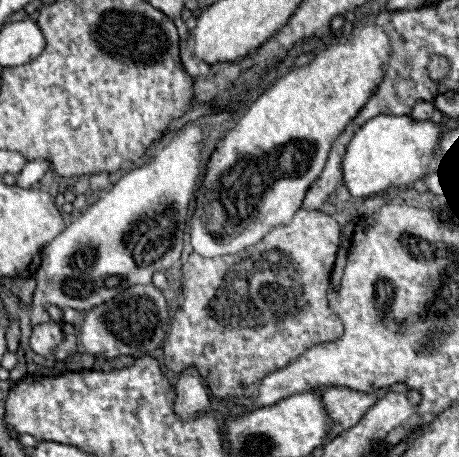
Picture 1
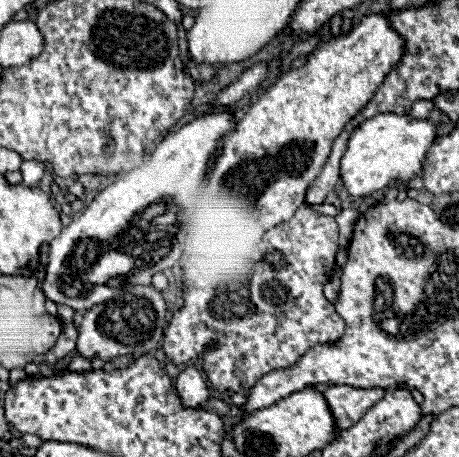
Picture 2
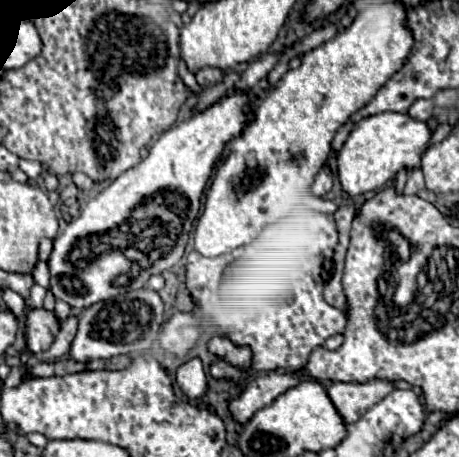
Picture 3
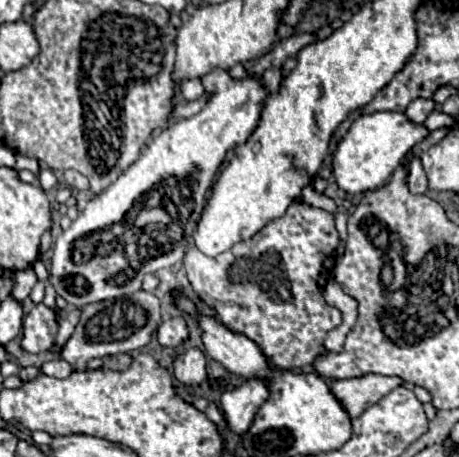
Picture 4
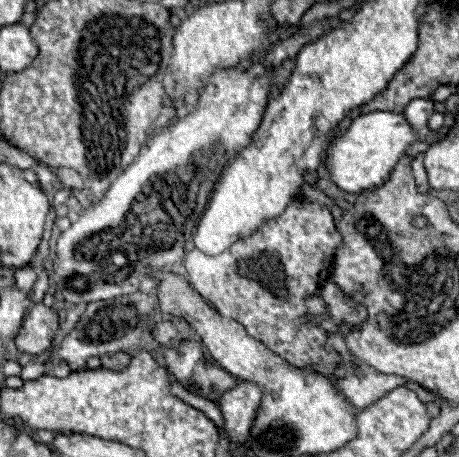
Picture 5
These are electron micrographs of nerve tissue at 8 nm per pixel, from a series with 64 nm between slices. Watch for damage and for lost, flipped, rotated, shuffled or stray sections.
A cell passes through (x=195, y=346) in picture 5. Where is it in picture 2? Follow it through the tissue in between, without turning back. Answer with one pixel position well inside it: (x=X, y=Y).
(x=194, y=394)

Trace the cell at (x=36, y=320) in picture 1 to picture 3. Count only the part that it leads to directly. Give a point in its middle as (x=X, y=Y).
(x=37, y=296)

